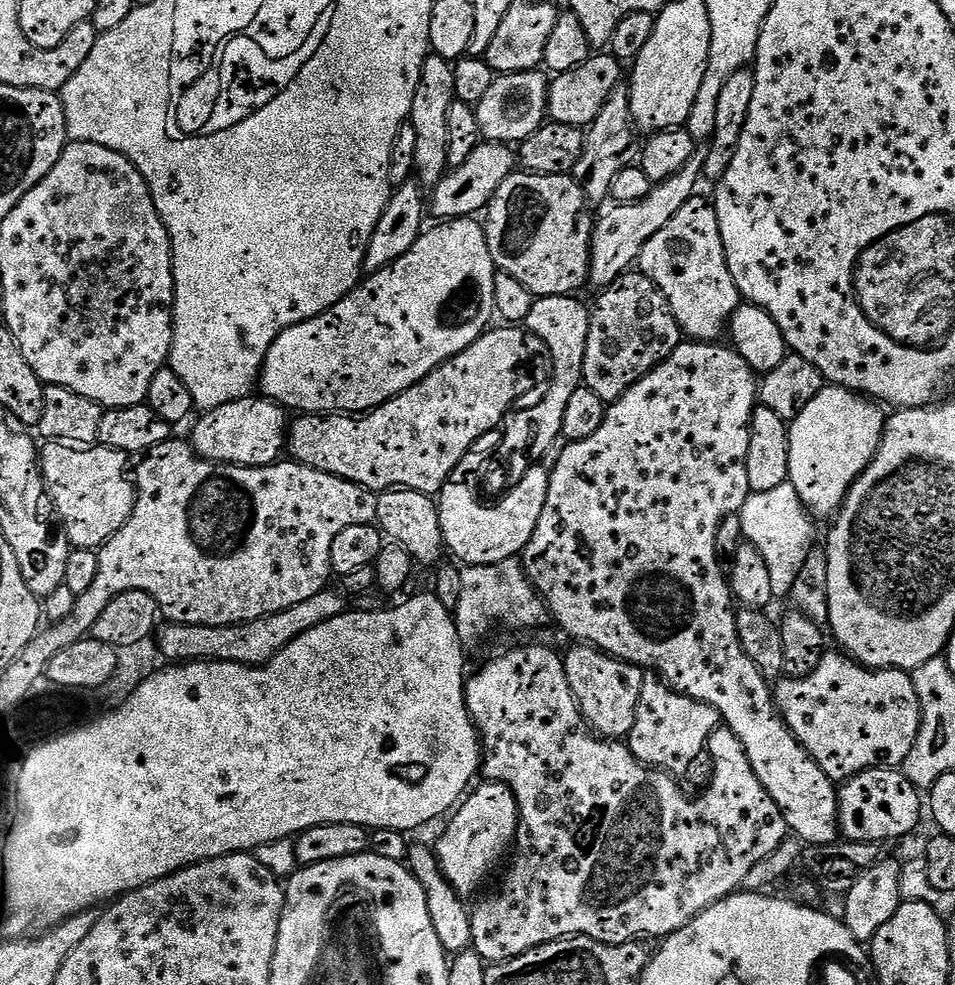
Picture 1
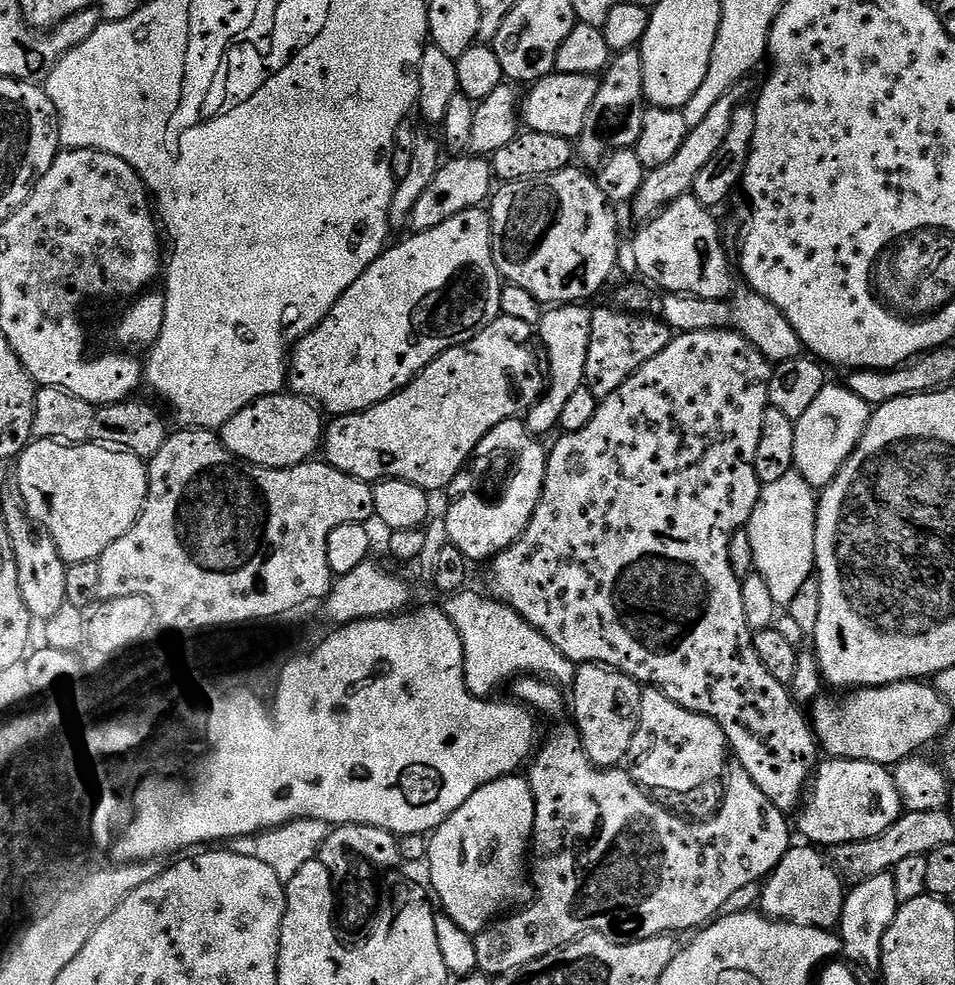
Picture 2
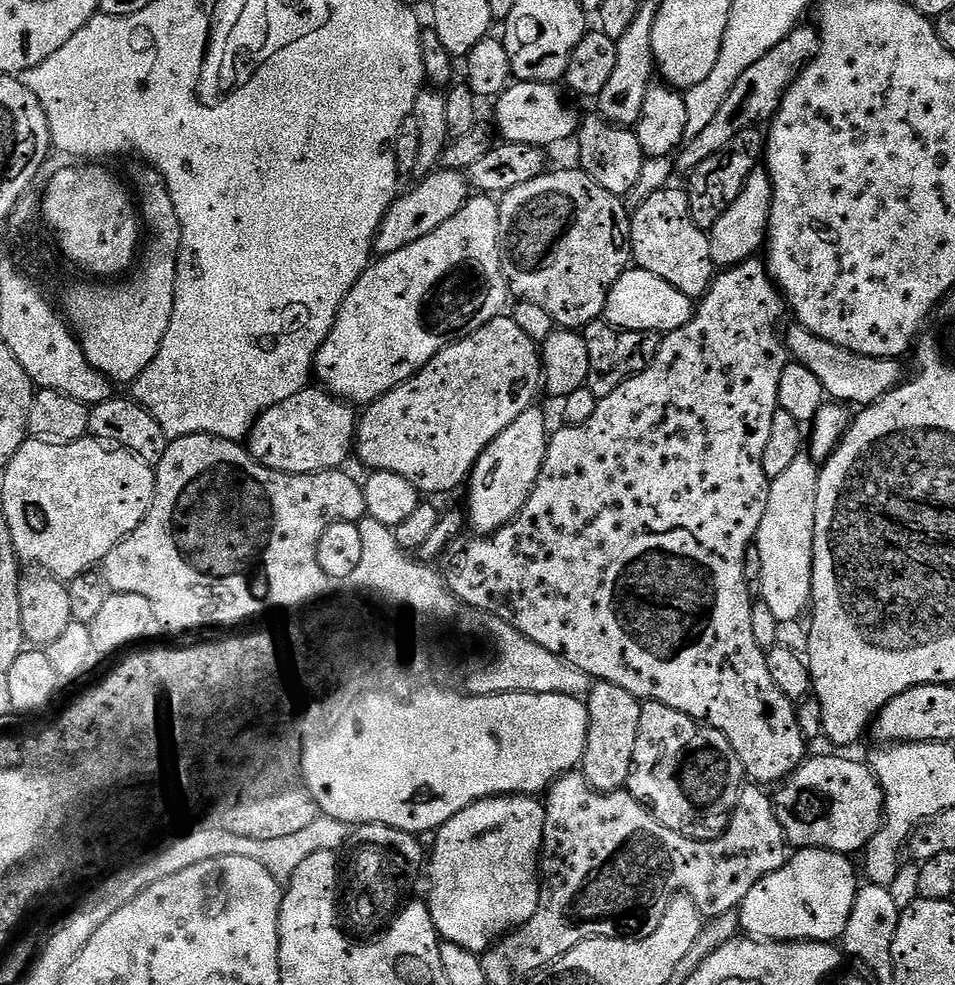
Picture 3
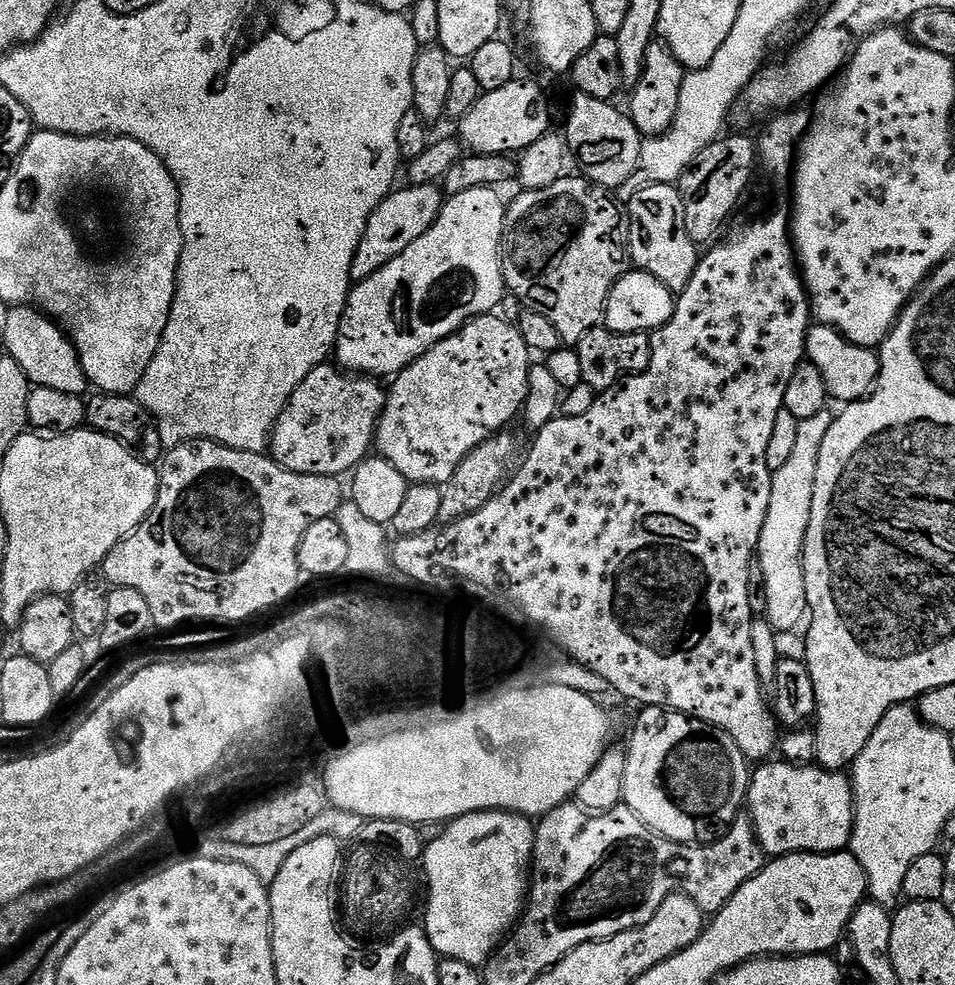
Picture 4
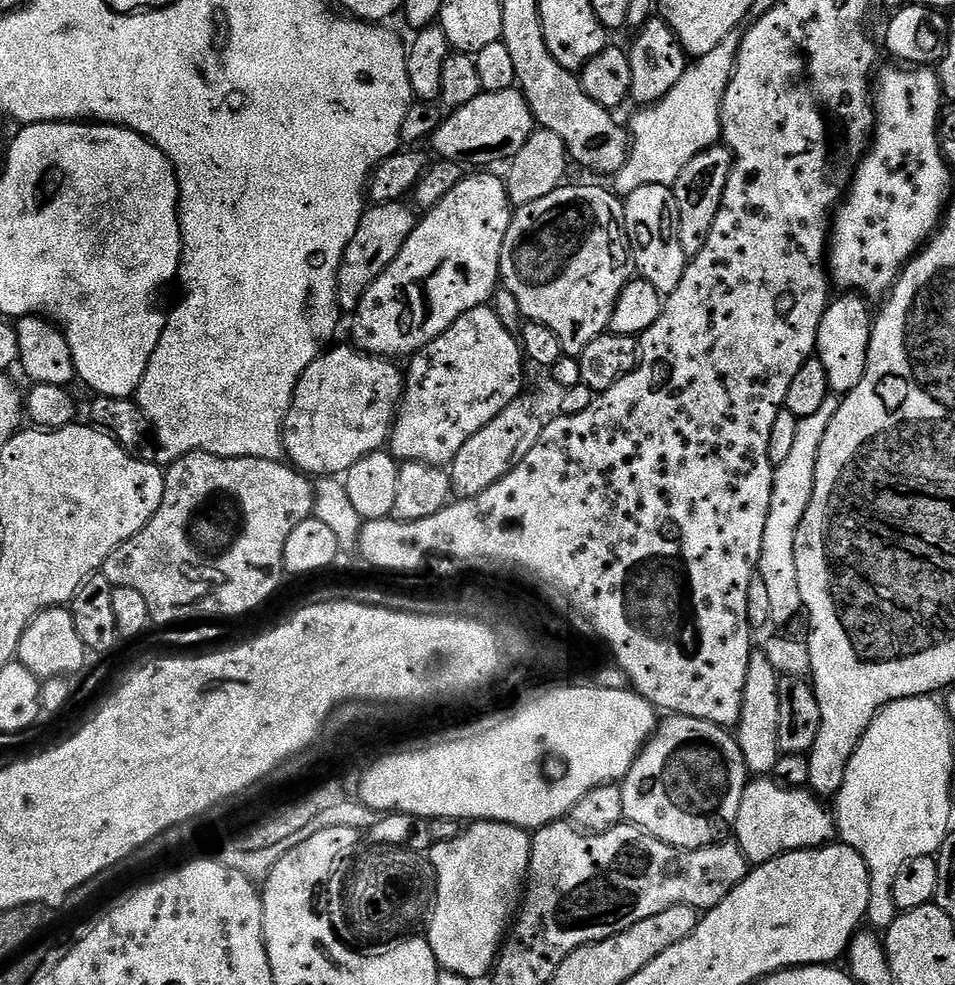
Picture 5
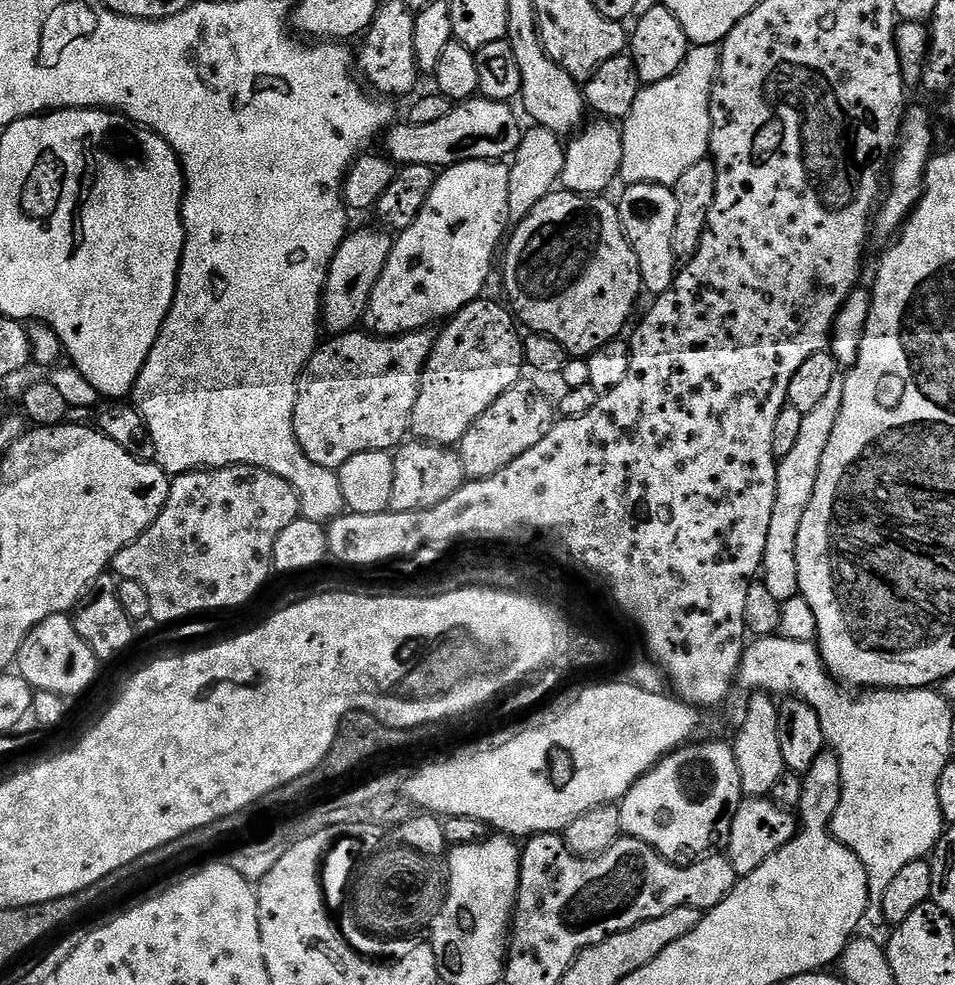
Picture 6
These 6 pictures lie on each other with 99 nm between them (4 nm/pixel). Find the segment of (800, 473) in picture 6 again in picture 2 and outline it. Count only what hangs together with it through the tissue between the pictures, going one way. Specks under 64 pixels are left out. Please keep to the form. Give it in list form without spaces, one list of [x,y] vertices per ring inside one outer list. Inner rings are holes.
[[[795,470],[786,473],[778,482],[770,482],[760,489],[760,497],[754,506],[754,514],[750,514],[746,529],[753,551],[755,575],[766,581],[770,595],[778,606],[792,604],[800,596],[800,591],[813,579],[816,570],[816,551],[814,550],[814,534],[816,533],[816,506],[818,503],[817,489],[812,488],[802,474]]]

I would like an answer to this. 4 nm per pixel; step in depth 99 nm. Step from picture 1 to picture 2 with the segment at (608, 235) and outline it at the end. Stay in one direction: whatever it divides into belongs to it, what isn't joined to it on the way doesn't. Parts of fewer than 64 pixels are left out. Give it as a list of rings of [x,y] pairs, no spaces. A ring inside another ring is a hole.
[[[733,90],[727,92],[722,98],[718,98],[718,103],[706,113],[706,118],[702,118],[702,122],[698,122],[698,126],[688,129],[686,142],[682,142],[678,154],[674,154],[674,158],[670,158],[670,162],[662,162],[662,166],[651,169],[645,175],[638,194],[630,201],[630,209],[632,208],[633,214],[640,219],[640,222],[651,220],[666,206],[670,206],[678,198],[691,193],[694,178],[698,178],[698,174],[705,168],[706,162],[710,162],[710,158],[714,158],[714,154],[718,154],[718,146],[722,146],[726,133],[730,130],[730,118],[734,114],[736,105],[742,100],[742,96],[739,96],[738,93],[739,91]]]

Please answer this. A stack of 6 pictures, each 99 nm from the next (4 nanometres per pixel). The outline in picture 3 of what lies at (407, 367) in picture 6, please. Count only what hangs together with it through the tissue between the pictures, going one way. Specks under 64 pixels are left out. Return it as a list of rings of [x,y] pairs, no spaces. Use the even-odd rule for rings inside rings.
[[[306,386],[286,402],[270,406],[252,423],[246,447],[256,461],[271,472],[305,476],[311,472],[331,472],[345,467],[354,444],[358,412],[347,400],[339,399],[319,386]]]

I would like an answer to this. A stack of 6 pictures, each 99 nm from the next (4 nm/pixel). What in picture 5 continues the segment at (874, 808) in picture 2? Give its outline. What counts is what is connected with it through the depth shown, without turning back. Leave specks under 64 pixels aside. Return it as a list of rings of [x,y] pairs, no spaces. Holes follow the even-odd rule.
[[[752,778],[744,788],[734,825],[734,843],[740,847],[749,865],[759,866],[787,852],[803,848],[823,848],[837,839],[836,818],[823,799],[808,788],[783,788],[772,778]]]

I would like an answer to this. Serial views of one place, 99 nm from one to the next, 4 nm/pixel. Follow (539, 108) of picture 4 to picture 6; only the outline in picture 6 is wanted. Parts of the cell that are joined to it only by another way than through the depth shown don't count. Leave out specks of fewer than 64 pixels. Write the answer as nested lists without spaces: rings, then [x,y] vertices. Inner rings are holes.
[[[473,98],[457,103],[439,122],[397,123],[383,137],[383,151],[397,165],[417,164],[440,170],[467,160],[503,161],[516,151],[522,135],[522,125],[512,107],[503,100]]]

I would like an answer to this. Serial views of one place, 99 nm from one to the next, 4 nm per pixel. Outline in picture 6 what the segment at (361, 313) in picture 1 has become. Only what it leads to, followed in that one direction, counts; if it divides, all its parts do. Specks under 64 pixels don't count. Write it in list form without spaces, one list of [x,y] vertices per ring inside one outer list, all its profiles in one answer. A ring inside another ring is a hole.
[[[467,160],[443,169],[437,175],[418,218],[395,237],[390,258],[370,294],[363,318],[369,333],[404,336],[407,332],[418,332],[432,326],[435,320],[447,321],[470,302],[481,299],[483,292],[480,291],[488,284],[496,247],[500,239],[502,244],[509,227],[510,176],[509,165],[494,160]]]

